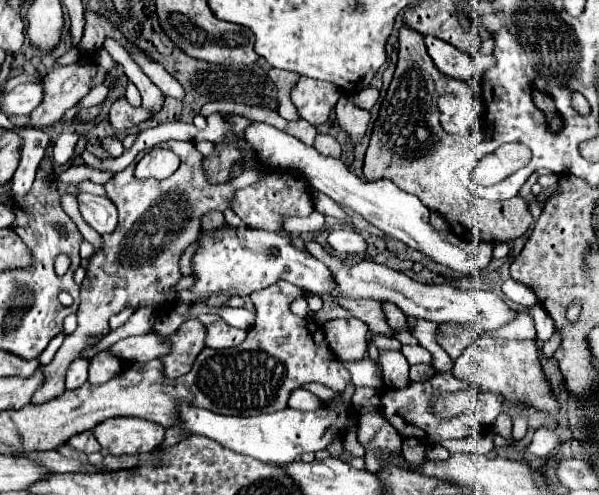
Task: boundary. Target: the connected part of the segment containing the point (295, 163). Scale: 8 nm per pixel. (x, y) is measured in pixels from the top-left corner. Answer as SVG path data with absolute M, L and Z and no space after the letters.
M252 121L244 129L244 137L254 147L256 157L262 167L294 169L294 173L302 173L302 177L306 177L316 189L320 189L322 193L332 197L338 205L350 207L352 211L360 213L366 221L370 221L374 227L378 227L386 237L398 239L398 241L410 245L412 249L426 253L436 263L442 263L442 265L448 265L450 269L456 269L460 273L472 273L472 275L480 273L490 263L492 249L494 249L492 243L488 243L488 241L468 243L452 233L438 233L428 223L428 215L430 215L428 207L416 195L410 195L410 193L404 193L402 189L398 189L398 185L394 185L392 181L388 181L388 179L366 181L364 177L356 175L346 161L324 157L314 147L304 145L300 139L276 129L274 125L262 123L262 121Z

